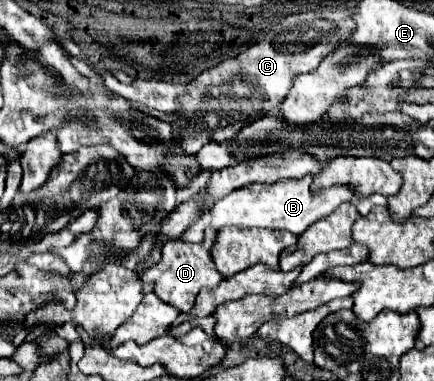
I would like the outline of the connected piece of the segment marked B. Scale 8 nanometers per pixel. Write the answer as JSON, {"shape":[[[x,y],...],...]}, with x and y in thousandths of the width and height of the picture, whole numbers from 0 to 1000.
{"shape":[[[700,462],[691,472],[645,472],[636,483],[581,483],[558,499],[539,499],[507,530],[488,541],[488,551],[470,556],[424,614],[419,630],[429,635],[465,635],[470,604],[479,593],[507,604],[516,593],[553,593],[553,598],[627,598],[627,604],[664,604],[682,619],[691,619],[714,588],[724,588],[733,572],[756,567],[765,551],[774,551],[788,530],[811,530],[816,520],[816,488],[765,488],[760,499],[733,499],[728,509],[714,504],[719,462]]]}

